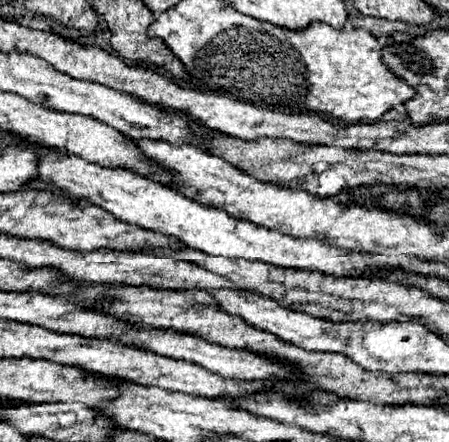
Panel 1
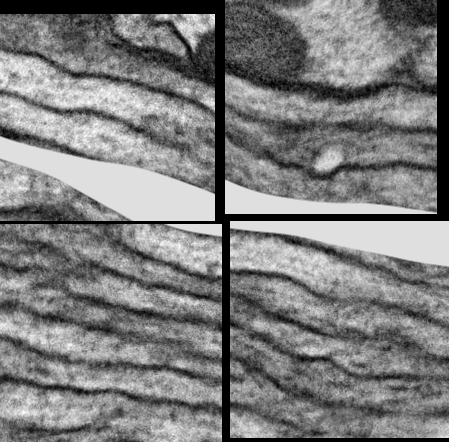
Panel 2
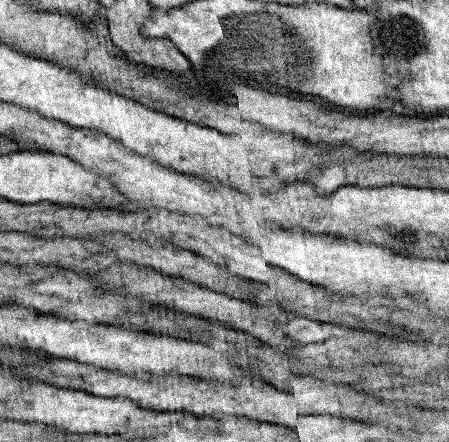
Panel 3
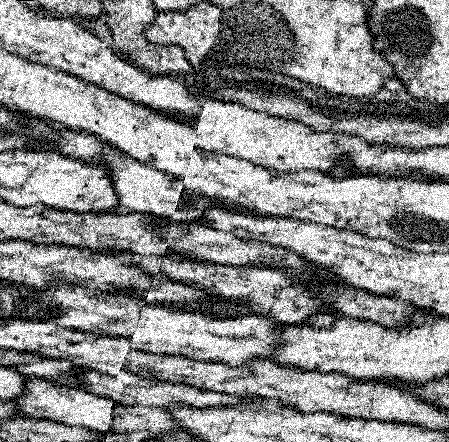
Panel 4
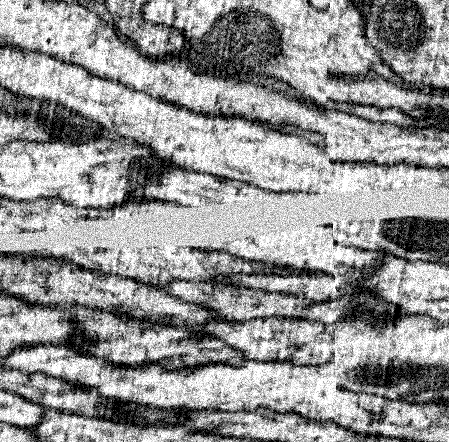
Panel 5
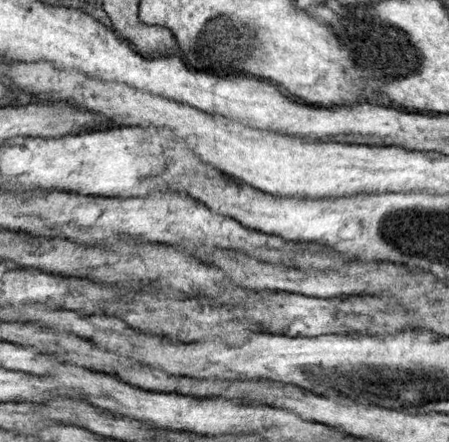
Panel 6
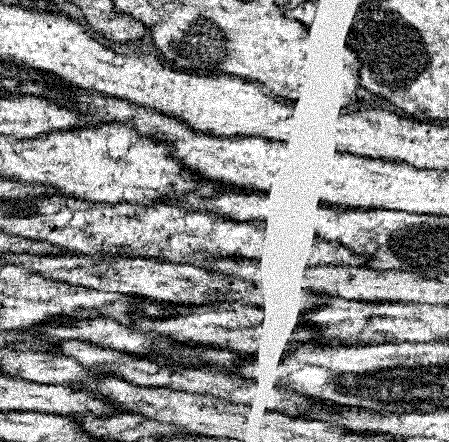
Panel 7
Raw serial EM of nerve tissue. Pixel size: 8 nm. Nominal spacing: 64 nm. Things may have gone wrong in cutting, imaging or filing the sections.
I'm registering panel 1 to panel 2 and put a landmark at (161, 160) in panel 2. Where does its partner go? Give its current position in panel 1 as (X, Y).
(154, 173)

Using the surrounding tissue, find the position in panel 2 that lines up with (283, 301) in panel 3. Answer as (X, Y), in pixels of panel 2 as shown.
(290, 312)

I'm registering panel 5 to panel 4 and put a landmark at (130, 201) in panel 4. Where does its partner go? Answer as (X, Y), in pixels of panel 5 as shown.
(131, 189)

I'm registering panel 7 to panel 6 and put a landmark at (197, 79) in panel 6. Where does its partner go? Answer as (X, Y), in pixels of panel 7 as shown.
(171, 79)

